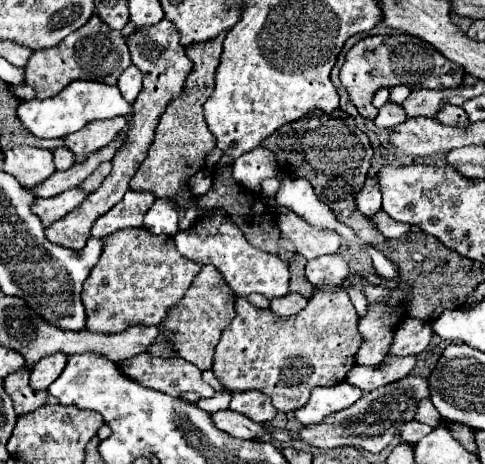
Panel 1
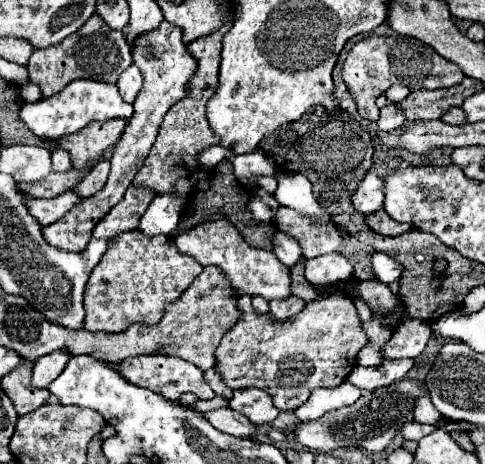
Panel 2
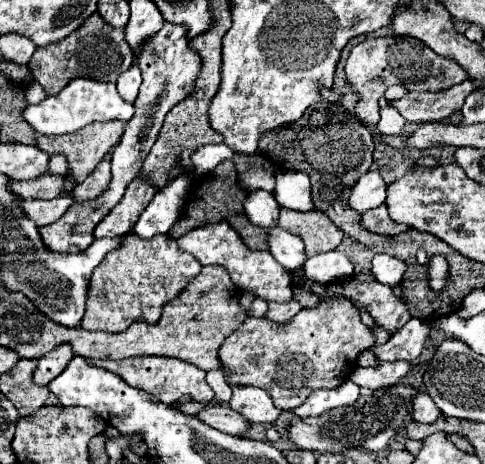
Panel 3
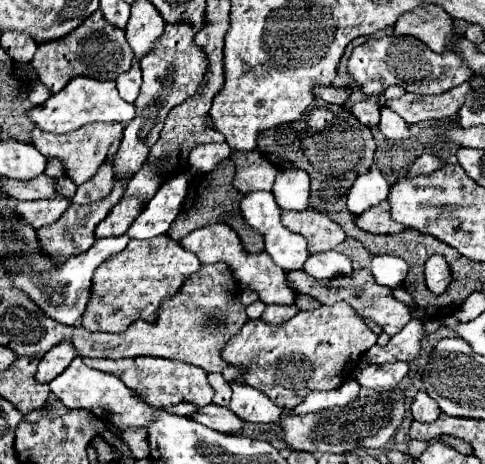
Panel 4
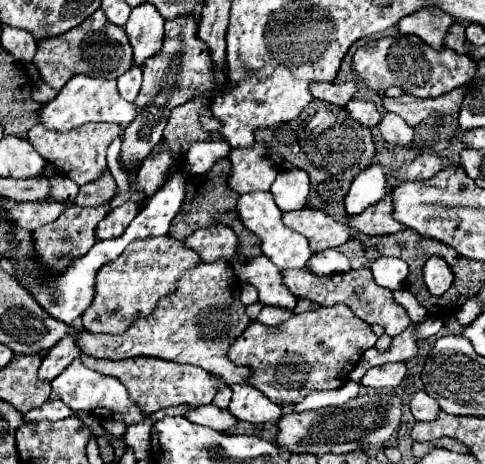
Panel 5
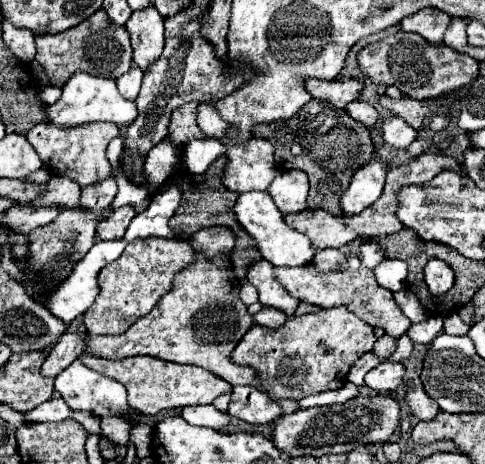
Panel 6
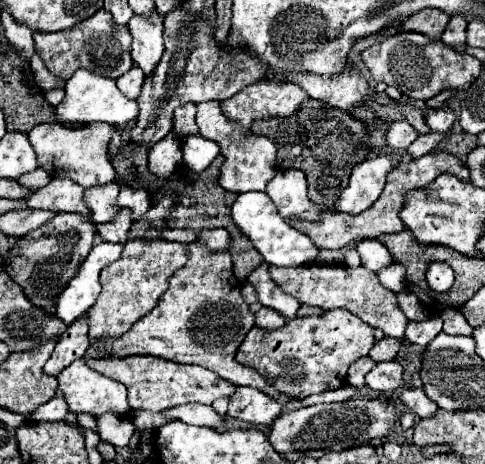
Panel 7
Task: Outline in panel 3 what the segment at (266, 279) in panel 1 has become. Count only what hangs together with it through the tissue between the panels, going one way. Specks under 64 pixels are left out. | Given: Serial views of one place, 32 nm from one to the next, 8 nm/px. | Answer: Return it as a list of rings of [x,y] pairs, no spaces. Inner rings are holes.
[[[216,222],[216,224],[206,224],[206,226],[196,228],[196,230],[188,232],[186,236],[182,236],[178,240],[178,246],[186,252],[192,252],[200,260],[200,264],[204,264],[204,266],[206,264],[224,266],[228,270],[228,274],[232,276],[232,282],[240,290],[254,292],[266,302],[290,302],[292,300],[290,272],[284,270],[280,264],[276,264],[276,260],[272,258],[270,252],[248,250],[246,244],[242,244],[236,230],[226,222]]]

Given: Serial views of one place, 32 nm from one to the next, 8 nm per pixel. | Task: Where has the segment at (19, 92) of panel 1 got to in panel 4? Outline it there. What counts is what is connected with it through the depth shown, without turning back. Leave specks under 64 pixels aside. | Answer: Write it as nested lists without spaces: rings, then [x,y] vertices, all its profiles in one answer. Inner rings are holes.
[[[39,81],[30,89],[28,99],[35,105],[43,104],[48,98],[52,96],[50,90]]]

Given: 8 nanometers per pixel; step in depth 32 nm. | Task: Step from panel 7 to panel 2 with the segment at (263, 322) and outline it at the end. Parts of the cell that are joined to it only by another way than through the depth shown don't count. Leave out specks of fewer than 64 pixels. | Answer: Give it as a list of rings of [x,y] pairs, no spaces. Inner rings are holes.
[[[290,296],[290,298],[286,298],[286,300],[272,300],[268,314],[270,314],[274,320],[288,320],[288,318],[296,316],[302,308],[304,308],[304,302],[298,300],[296,296]]]

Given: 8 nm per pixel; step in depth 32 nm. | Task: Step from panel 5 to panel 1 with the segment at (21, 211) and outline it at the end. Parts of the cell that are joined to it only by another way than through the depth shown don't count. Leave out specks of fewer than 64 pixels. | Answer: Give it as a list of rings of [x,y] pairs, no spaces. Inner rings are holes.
[[[72,188],[72,190],[66,190],[58,196],[54,196],[54,198],[36,198],[32,212],[36,212],[36,216],[42,220],[44,226],[50,226],[56,220],[60,220],[62,216],[66,216],[72,208],[80,206],[86,196],[88,194],[82,192],[80,188]]]

